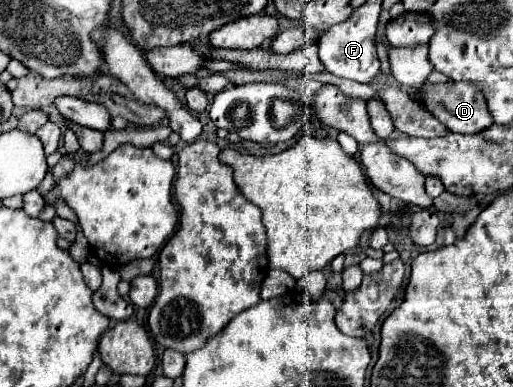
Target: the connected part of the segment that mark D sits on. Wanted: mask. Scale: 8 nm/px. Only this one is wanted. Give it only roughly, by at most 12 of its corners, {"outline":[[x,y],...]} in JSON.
{"outline":[[425,82],[421,104],[451,132],[493,124],[471,82]]}

